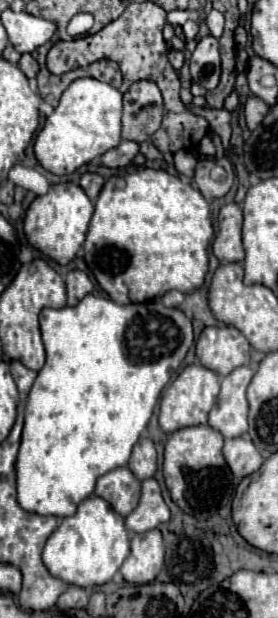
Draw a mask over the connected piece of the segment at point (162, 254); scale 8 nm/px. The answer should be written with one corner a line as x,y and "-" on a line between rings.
134,167
128,174
112,176
104,184
86,234
84,260
100,288
114,302
146,302
166,294
168,290
180,290
186,294
202,286
208,272
208,244
212,236
210,206
194,186
184,184
178,176
170,176
166,170

